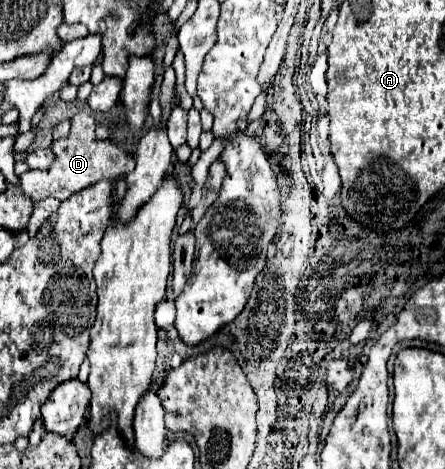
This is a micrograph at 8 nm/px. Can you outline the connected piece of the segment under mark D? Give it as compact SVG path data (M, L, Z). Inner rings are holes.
M80 110L72 120L76 120L76 122L72 122L70 134L52 144L52 152L56 156L54 162L48 168L28 170L20 176L20 186L26 192L26 196L30 196L32 202L44 200L48 196L66 200L72 194L76 194L100 180L122 178L134 170L134 158L122 146L112 144L108 140L96 140L96 136L92 132L94 124L84 122L84 120L94 120L88 110Z

